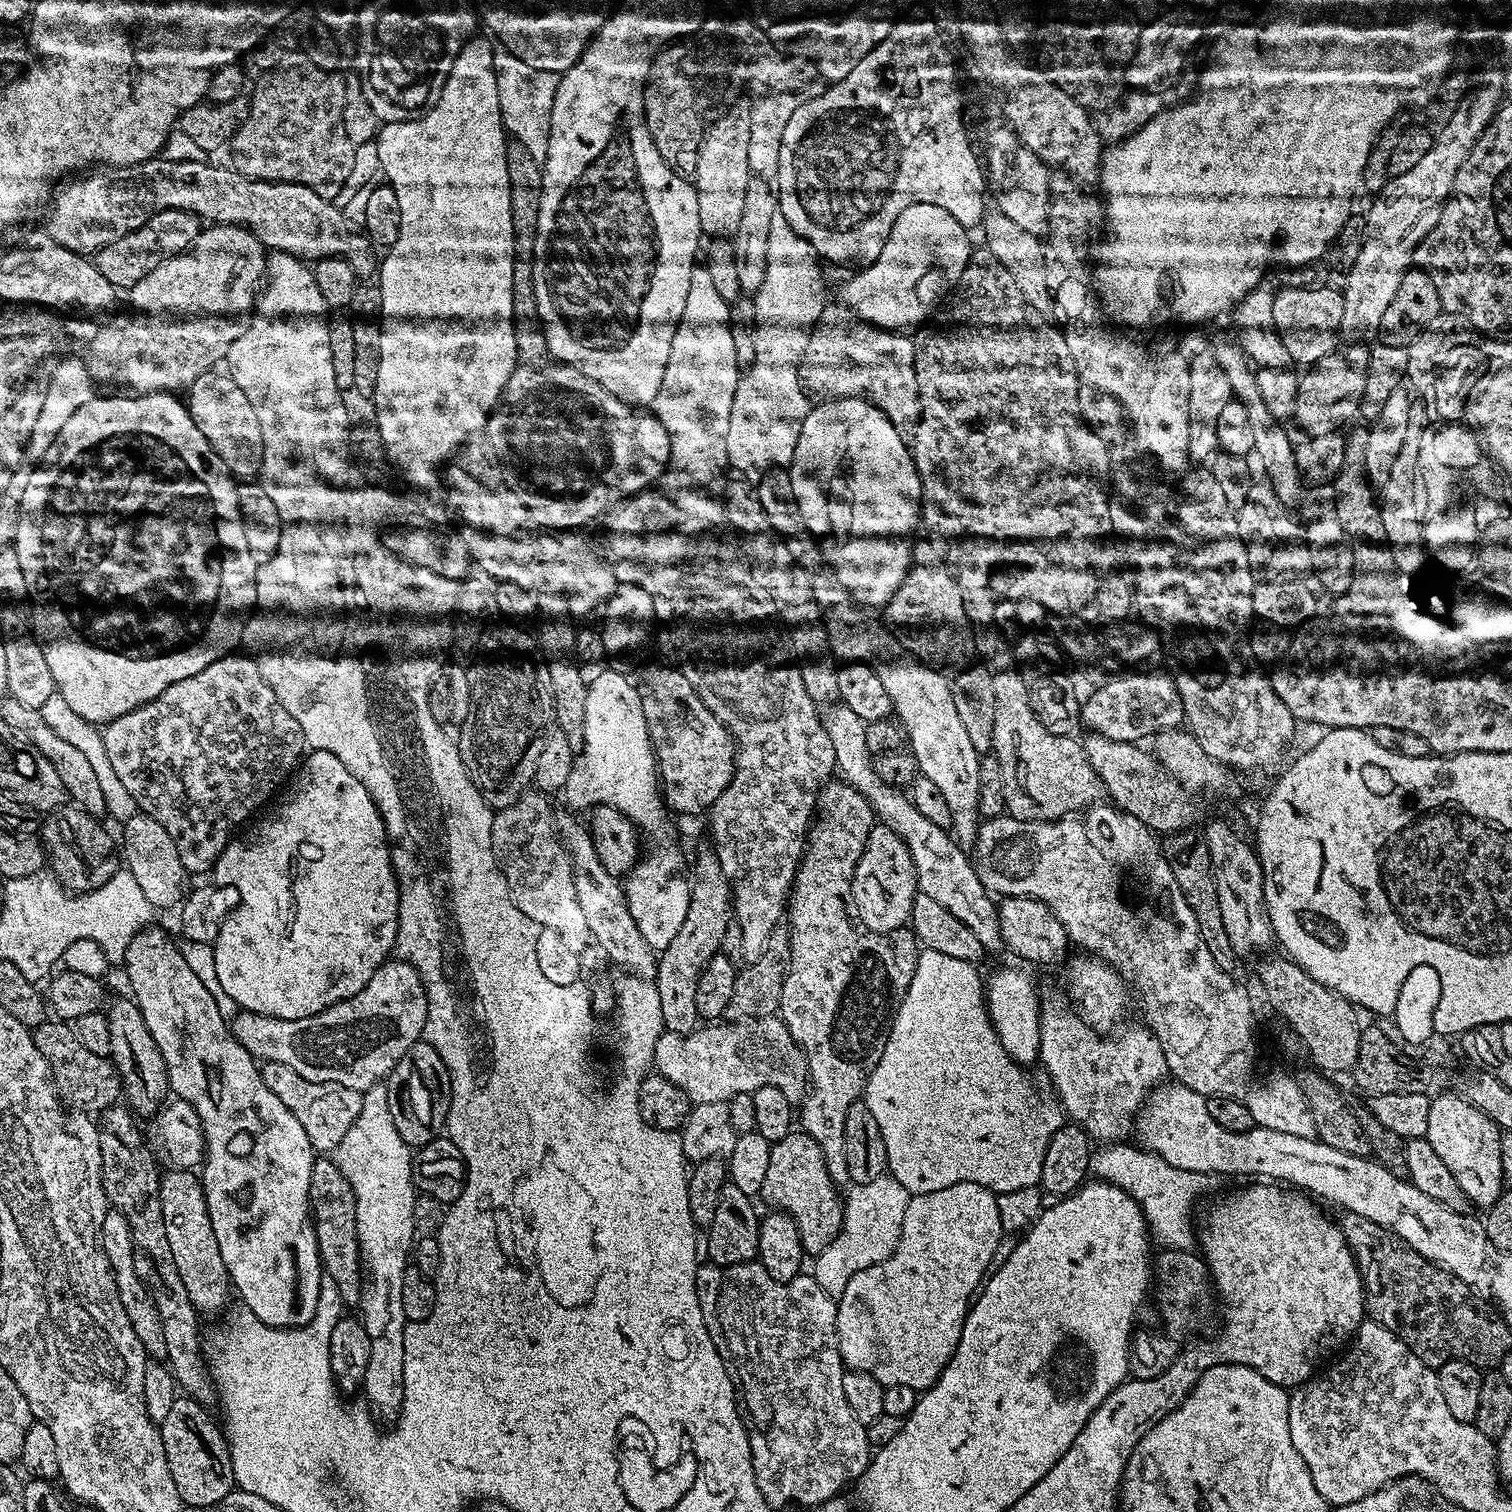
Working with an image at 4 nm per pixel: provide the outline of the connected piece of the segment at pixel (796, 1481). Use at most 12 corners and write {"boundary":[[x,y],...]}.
{"boundary":[[704,1262],[698,1306],[769,1509],[868,1469],[837,1301]]}

